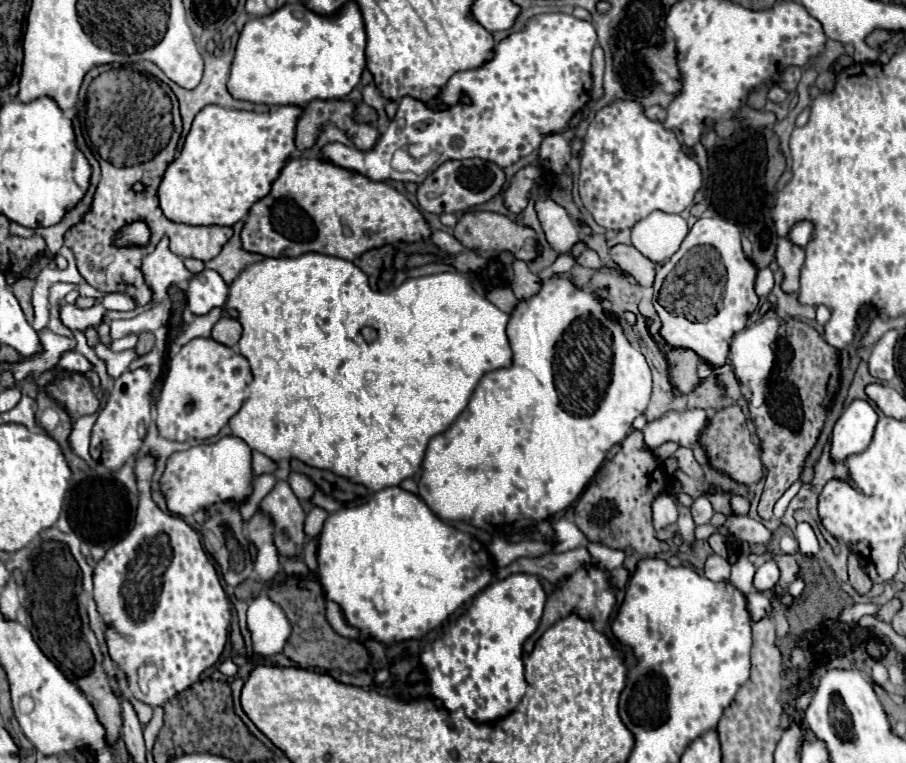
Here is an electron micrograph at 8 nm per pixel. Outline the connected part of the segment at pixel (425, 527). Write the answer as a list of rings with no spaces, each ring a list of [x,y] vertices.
[[[398,486],[384,488],[372,494],[368,502],[328,516],[320,532],[318,574],[326,598],[340,604],[348,624],[360,630],[360,640],[370,636],[380,642],[404,642],[426,636],[482,592],[494,576],[490,554],[480,540],[444,524],[418,496]]]

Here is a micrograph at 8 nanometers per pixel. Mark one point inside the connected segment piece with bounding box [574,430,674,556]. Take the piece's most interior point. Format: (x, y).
(614, 510)

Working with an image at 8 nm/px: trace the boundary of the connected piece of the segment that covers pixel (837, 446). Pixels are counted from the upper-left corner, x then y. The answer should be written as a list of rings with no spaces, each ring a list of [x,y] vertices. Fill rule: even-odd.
[[[854,400],[834,426],[830,446],[832,462],[846,462],[848,456],[864,452],[872,440],[876,422],[876,410],[866,400]]]

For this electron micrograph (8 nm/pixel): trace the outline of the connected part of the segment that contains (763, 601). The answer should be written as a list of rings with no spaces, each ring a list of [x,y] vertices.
[[[770,590],[770,592],[750,592],[748,598],[748,612],[752,620],[760,620],[764,616],[772,616],[772,608],[770,608],[770,598],[772,594],[782,594],[780,590]]]

